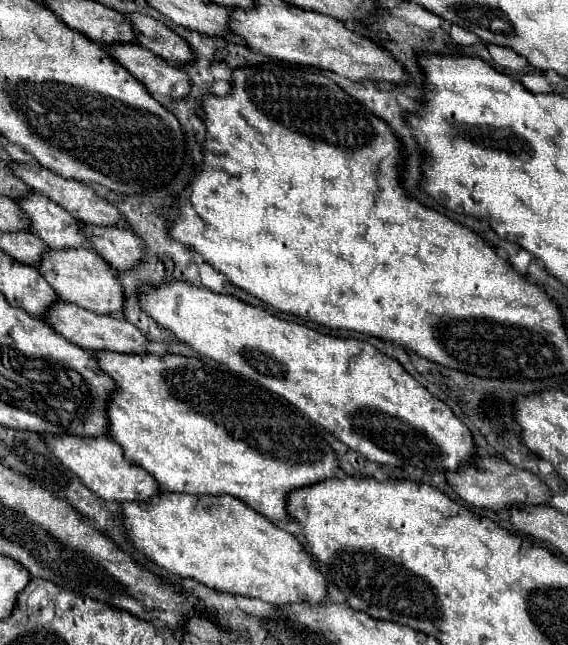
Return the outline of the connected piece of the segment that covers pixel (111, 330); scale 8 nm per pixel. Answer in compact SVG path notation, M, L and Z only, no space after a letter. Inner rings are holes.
M55 302L47 316L43 318L57 334L61 334L63 338L67 338L69 342L81 346L83 350L113 350L113 352L121 352L121 354L143 354L147 352L147 338L127 320L123 318L113 318L109 314L95 314L91 310L67 304L67 302Z

